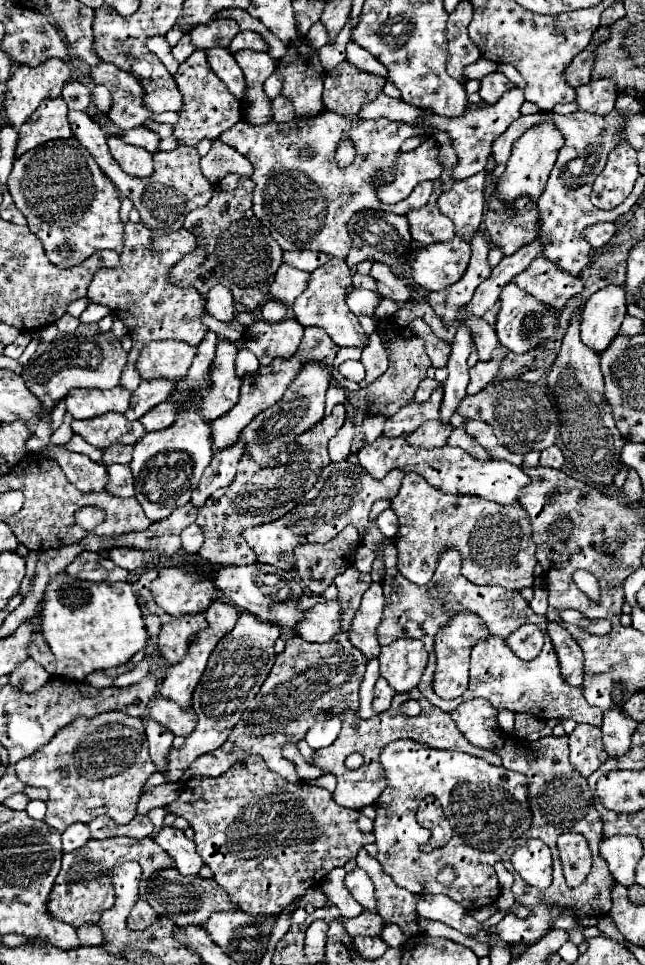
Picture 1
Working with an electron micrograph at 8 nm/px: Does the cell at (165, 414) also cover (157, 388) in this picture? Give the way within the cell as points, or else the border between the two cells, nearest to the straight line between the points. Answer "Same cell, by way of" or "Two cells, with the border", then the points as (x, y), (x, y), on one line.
Two cells, with the border (140, 420), (143, 414), (152, 410), (157, 404), (161, 404), (161, 402), (172, 397)

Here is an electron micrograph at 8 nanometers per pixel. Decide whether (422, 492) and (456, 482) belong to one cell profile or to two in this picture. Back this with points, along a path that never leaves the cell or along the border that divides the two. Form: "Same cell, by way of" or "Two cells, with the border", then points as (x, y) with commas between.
Two cells, with the border (406, 472), (416, 472), (419, 476), (426, 478), (431, 486), (435, 486), (435, 488), (442, 490), (445, 494), (470, 494), (501, 506), (519, 503)

